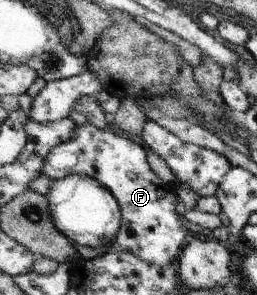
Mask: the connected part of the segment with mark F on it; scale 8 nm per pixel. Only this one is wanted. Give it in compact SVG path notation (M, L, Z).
M88 122L78 125L71 139L49 152L44 175L54 181L77 174L102 182L120 204L121 227L116 235L116 249L129 251L149 265L169 267L177 262L183 247L186 247L187 227L175 213L175 195L167 189L169 183L163 183L164 180L153 173L145 153L134 141Z

